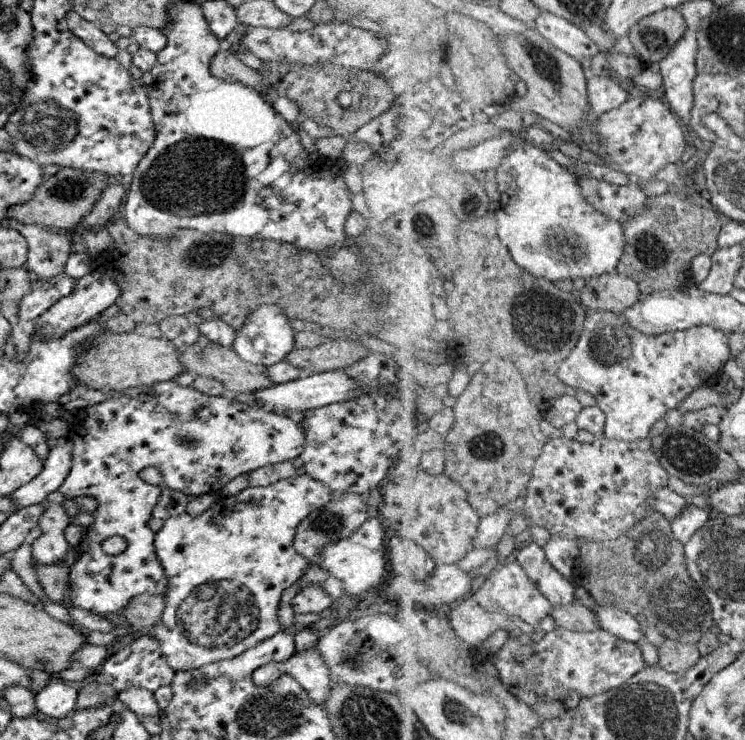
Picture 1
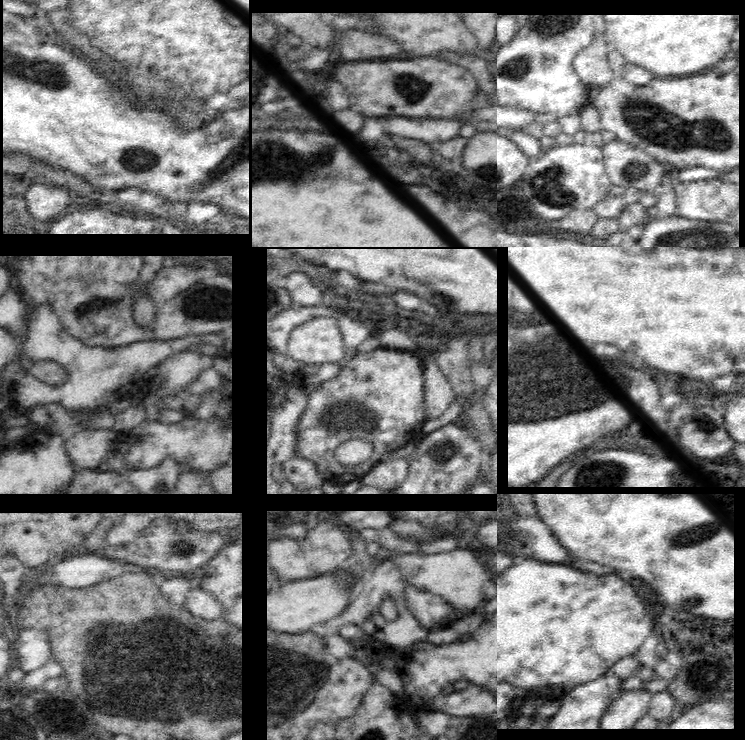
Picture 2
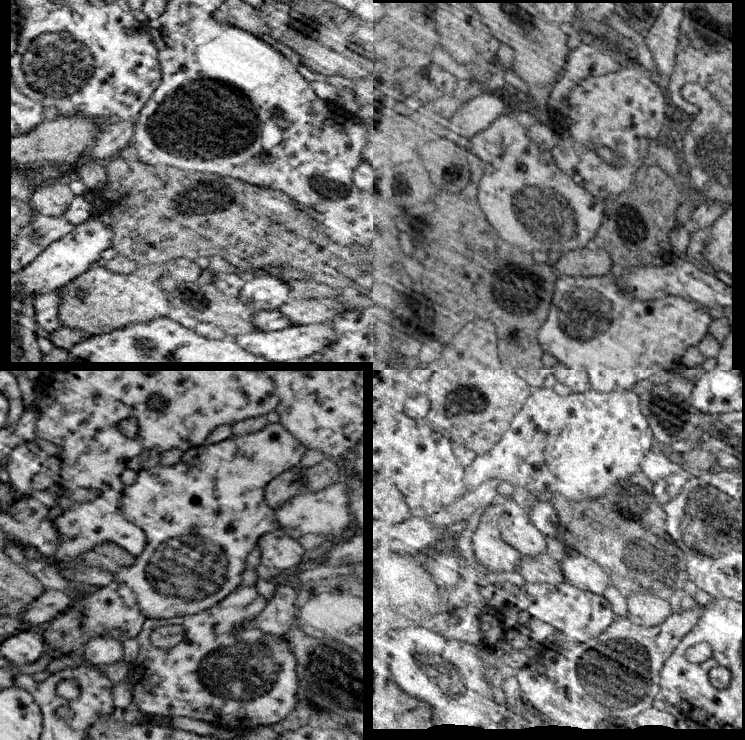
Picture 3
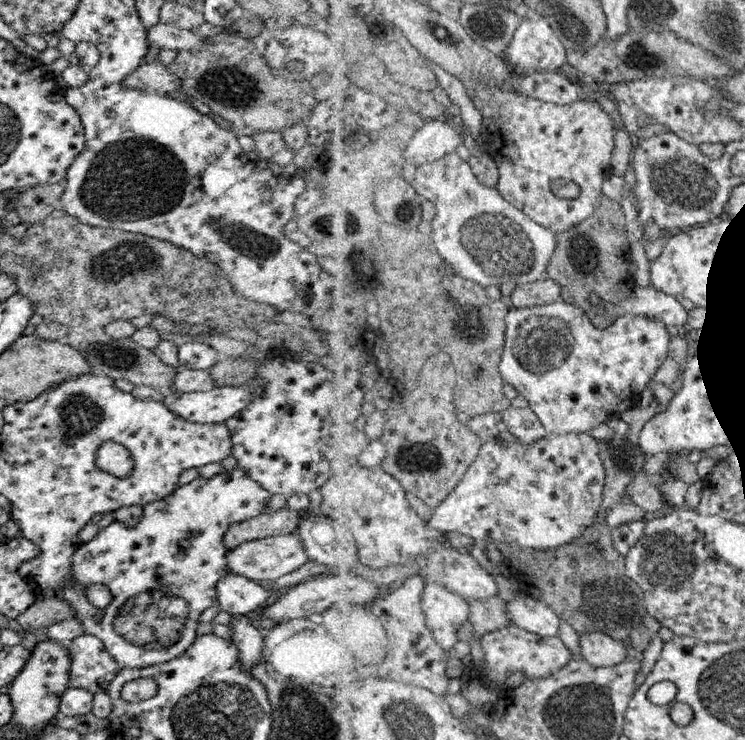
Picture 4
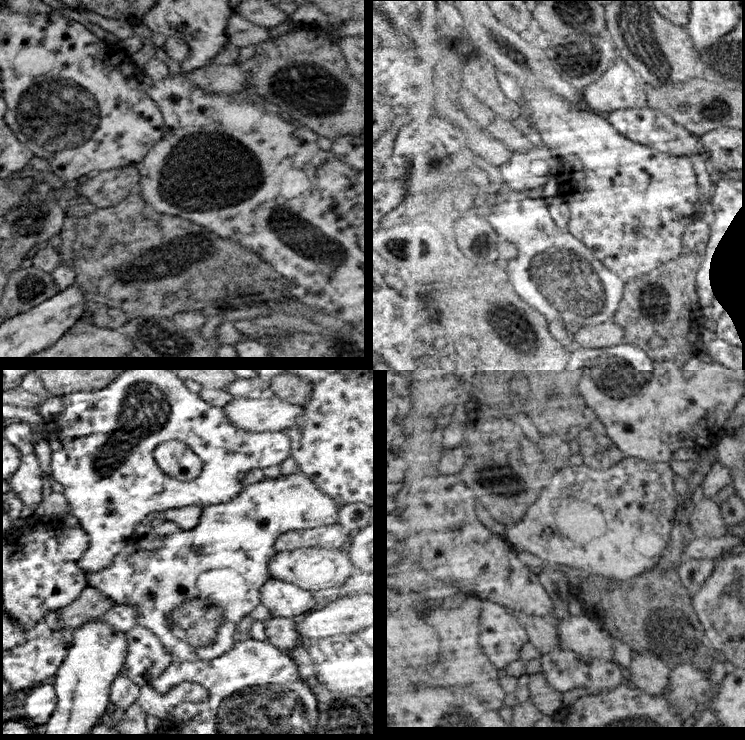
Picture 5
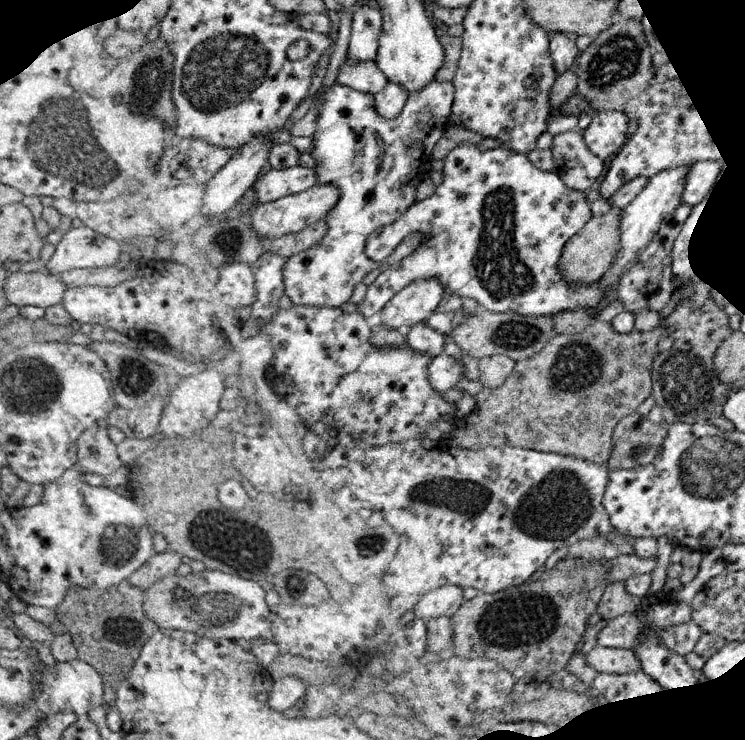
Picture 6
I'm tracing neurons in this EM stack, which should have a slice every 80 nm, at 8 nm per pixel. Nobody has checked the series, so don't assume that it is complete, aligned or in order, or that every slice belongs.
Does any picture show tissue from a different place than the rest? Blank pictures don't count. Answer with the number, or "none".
2

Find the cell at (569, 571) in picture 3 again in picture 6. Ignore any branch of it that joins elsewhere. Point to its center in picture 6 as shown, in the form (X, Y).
(46, 290)

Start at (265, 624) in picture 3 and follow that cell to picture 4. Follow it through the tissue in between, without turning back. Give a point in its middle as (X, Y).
(249, 645)

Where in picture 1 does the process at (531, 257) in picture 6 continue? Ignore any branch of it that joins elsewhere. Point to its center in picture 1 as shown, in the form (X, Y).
(199, 443)

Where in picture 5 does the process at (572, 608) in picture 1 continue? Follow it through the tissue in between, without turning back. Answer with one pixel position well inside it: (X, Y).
(543, 631)

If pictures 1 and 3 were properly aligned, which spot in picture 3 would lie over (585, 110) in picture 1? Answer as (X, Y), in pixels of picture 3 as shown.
(569, 79)

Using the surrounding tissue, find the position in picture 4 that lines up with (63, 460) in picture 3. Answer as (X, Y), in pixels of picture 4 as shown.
(25, 518)

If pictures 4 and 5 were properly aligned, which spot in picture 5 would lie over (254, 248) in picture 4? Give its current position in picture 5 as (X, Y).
(321, 251)

